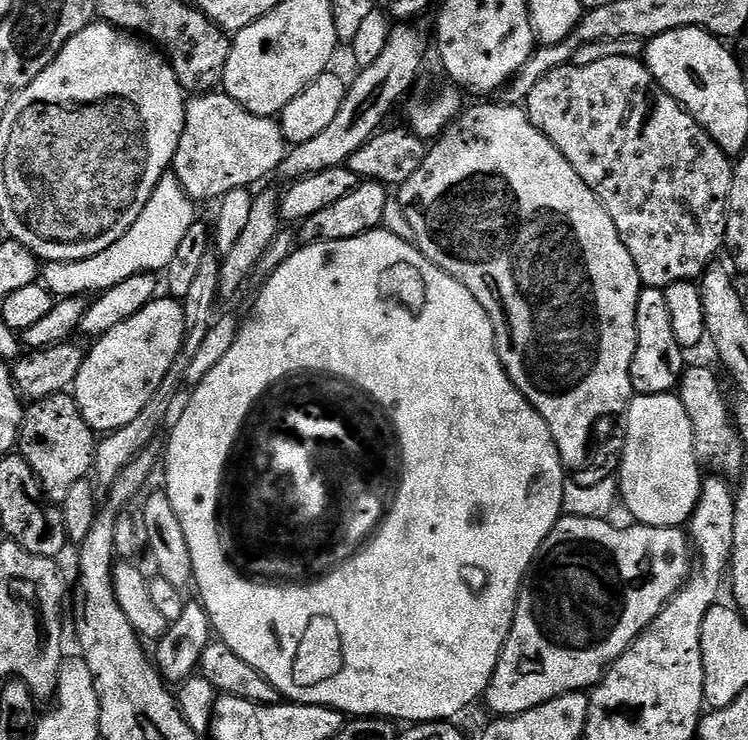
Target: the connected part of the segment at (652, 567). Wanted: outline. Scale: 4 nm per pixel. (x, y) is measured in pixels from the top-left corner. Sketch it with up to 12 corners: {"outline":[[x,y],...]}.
{"outline":[[565,515],[482,697],[595,688],[688,581],[684,528]]}

